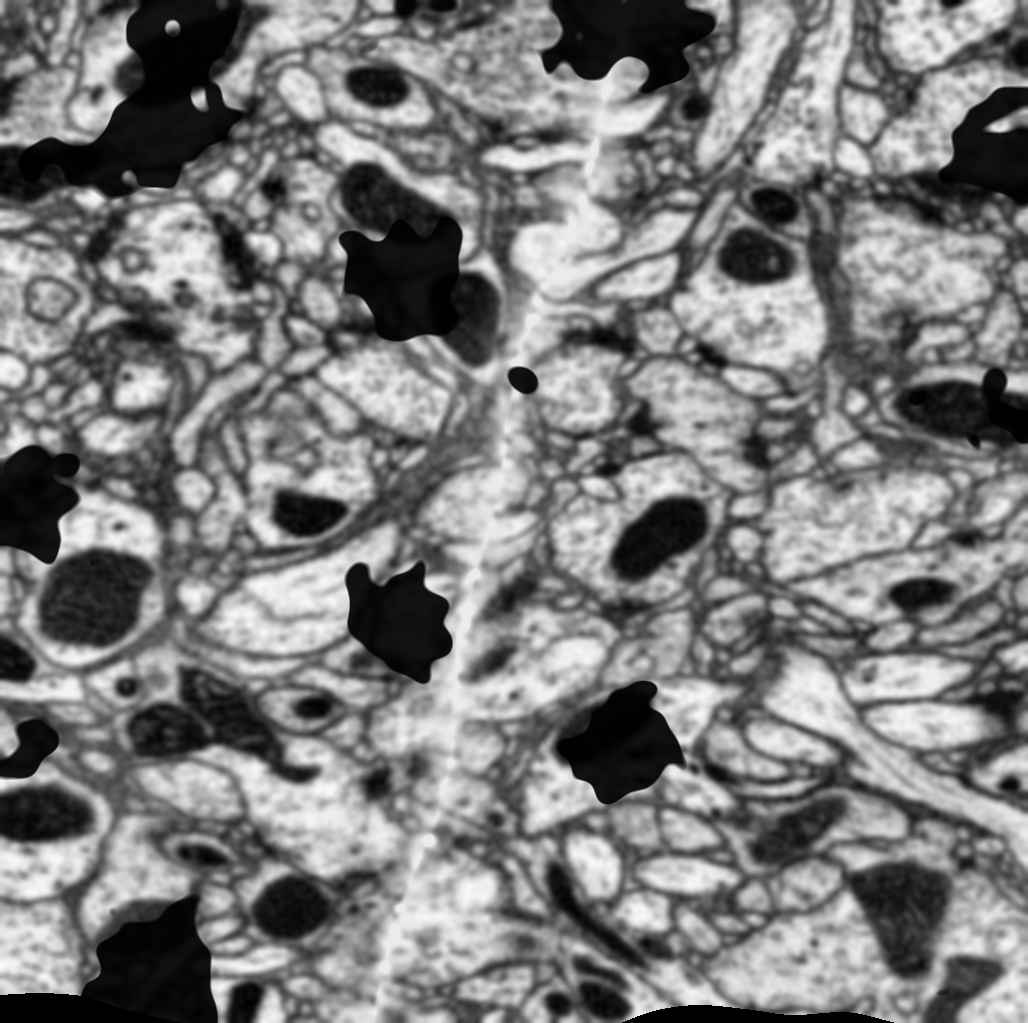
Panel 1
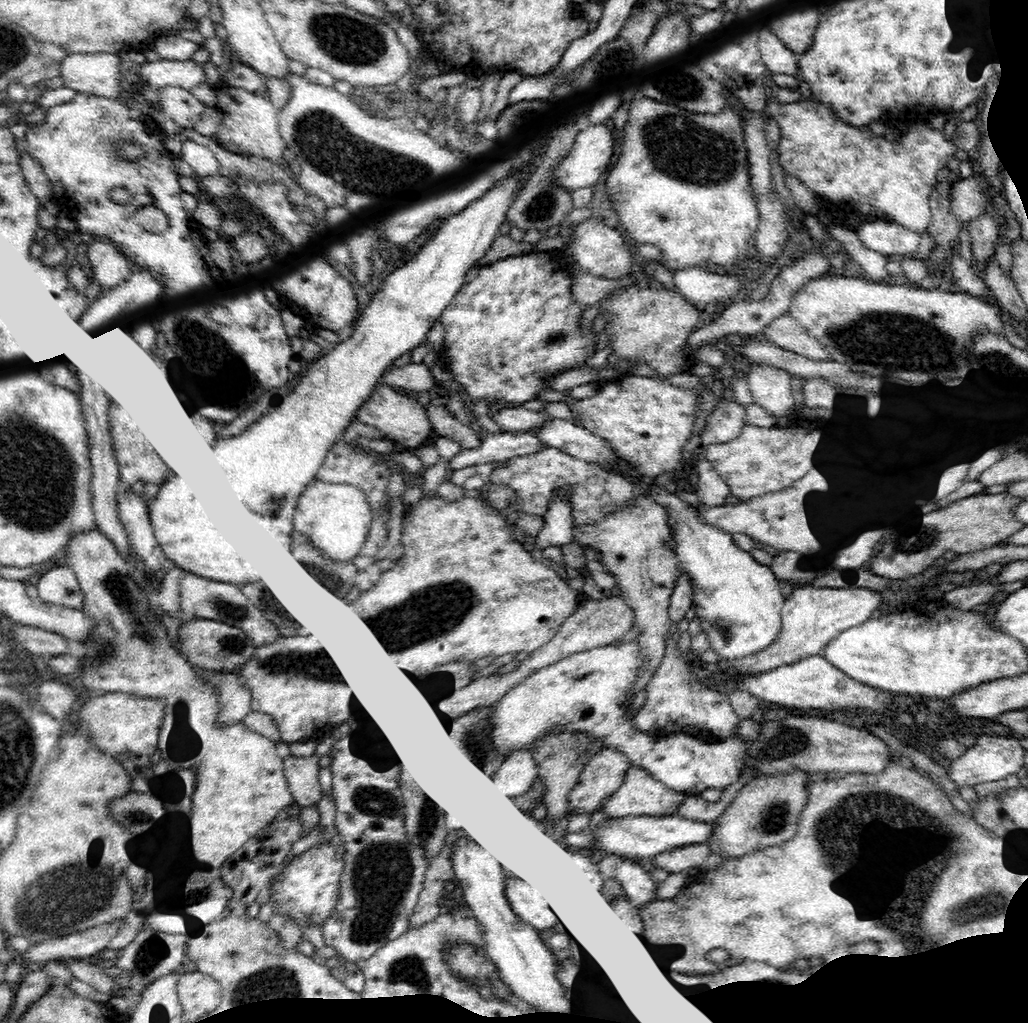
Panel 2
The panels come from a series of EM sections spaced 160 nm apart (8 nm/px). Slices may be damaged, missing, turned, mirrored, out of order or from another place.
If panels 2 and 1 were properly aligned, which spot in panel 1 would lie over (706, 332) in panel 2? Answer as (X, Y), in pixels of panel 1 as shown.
(768, 416)

